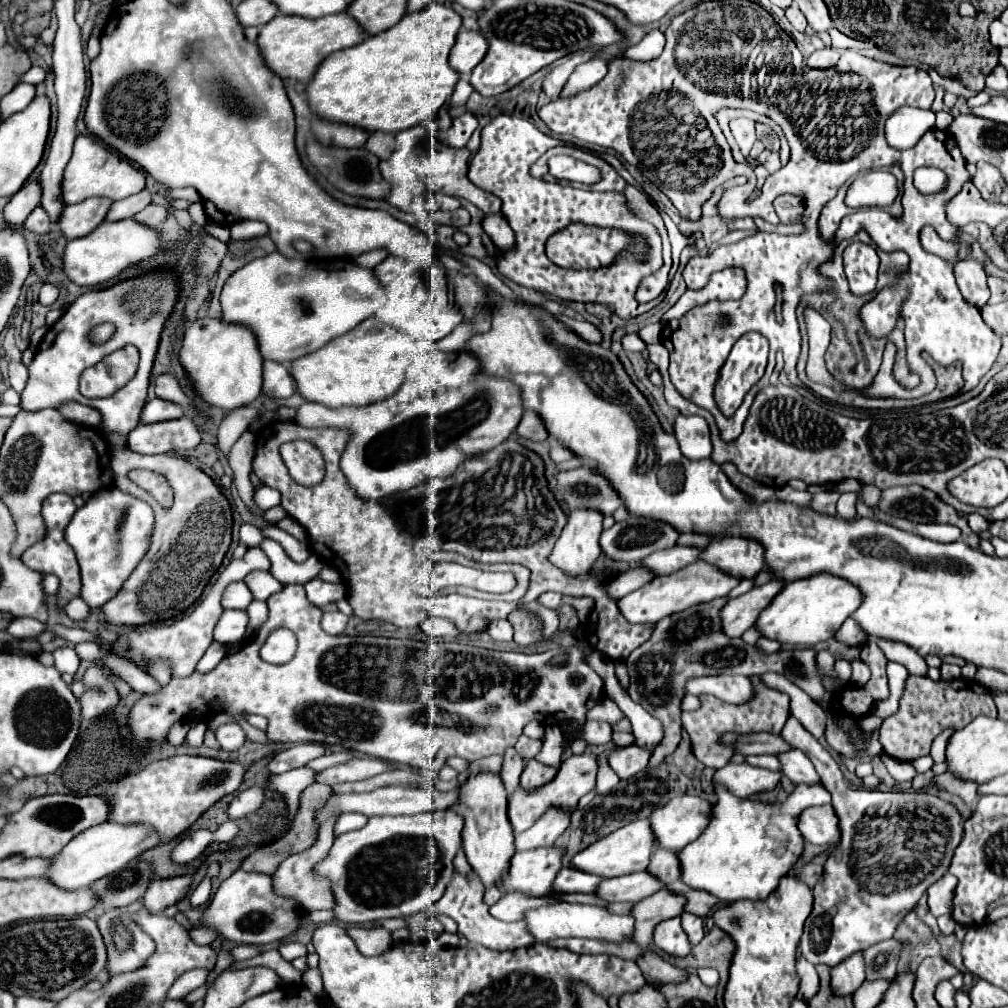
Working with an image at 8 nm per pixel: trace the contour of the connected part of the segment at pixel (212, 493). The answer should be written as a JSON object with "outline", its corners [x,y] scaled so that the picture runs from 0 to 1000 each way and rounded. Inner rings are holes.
{"outline":[[[112,443],[110,451],[112,451],[110,465],[114,469],[114,483],[150,499],[154,507],[154,527],[144,555],[130,568],[120,586],[108,598],[102,600],[102,610],[108,618],[114,620],[144,620],[170,614],[182,608],[199,592],[209,570],[217,564],[229,539],[229,521],[231,521],[229,501],[221,491],[219,483],[184,453],[140,451],[130,447],[128,443]],[[134,463],[156,465],[168,475],[174,487],[172,503],[168,505],[160,503],[152,495],[152,491],[136,483],[126,473],[126,469]]]}

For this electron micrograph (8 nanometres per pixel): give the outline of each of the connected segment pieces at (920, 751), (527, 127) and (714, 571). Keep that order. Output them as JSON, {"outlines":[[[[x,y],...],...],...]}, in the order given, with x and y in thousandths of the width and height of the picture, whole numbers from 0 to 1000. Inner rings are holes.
{"outlines":[[[[904,670],[898,680],[898,688],[892,695],[892,705],[880,711],[874,719],[876,745],[892,755],[906,755],[922,747],[926,733],[938,723],[953,723],[963,717],[971,707],[987,711],[985,688],[973,682],[969,676],[947,674],[947,676],[924,676],[922,672]]],[[[493,114],[483,126],[479,126],[477,130],[477,144],[475,144],[475,150],[469,154],[467,162],[465,162],[465,178],[477,186],[479,189],[485,189],[489,193],[493,193],[497,197],[497,211],[499,215],[503,217],[505,225],[509,227],[511,231],[511,245],[497,251],[491,259],[493,259],[493,267],[499,275],[515,281],[515,283],[521,283],[521,285],[527,285],[531,289],[537,289],[537,291],[543,291],[543,293],[549,293],[553,297],[559,297],[559,299],[576,299],[576,301],[598,301],[602,305],[606,305],[616,316],[630,316],[634,314],[636,311],[642,311],[644,307],[648,307],[650,301],[632,301],[630,299],[630,289],[632,289],[632,283],[634,279],[638,277],[638,273],[642,271],[648,271],[656,265],[658,257],[656,257],[656,237],[654,237],[654,231],[650,229],[650,225],[638,217],[632,217],[630,212],[625,209],[621,204],[621,197],[618,192],[613,190],[591,190],[591,189],[576,189],[576,188],[568,188],[568,186],[561,186],[561,184],[555,184],[555,182],[541,182],[537,178],[529,178],[526,174],[525,166],[533,160],[535,154],[539,154],[543,148],[547,148],[551,144],[547,144],[547,136],[537,132],[529,122],[525,122],[523,118],[517,118],[517,116],[511,116],[511,114]],[[568,219],[576,219],[576,221],[584,221],[584,223],[592,223],[592,225],[608,225],[608,227],[616,227],[624,233],[640,233],[640,237],[644,239],[646,243],[646,253],[644,257],[640,259],[634,259],[632,255],[624,253],[624,251],[614,251],[614,255],[602,263],[602,265],[594,265],[594,267],[576,267],[576,269],[570,269],[570,267],[559,267],[551,261],[547,261],[541,253],[541,239],[543,235],[549,231],[549,229],[555,229],[557,225],[561,225],[563,221],[568,221]]],[[[689,557],[684,563],[678,563],[670,568],[654,570],[654,572],[646,574],[632,586],[616,592],[612,596],[612,600],[614,600],[616,610],[626,618],[652,618],[654,614],[668,610],[672,606],[680,606],[691,598],[699,598],[709,592],[719,592],[731,578],[733,578],[731,572],[721,570],[721,568],[713,566],[711,563],[701,561],[697,557]]]]}

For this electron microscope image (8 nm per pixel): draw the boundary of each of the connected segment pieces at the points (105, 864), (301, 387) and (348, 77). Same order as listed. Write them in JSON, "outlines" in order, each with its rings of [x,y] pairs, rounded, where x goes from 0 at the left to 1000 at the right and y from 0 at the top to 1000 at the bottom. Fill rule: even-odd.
{"outlines":[[[[100,816],[94,820],[88,820],[86,824],[72,830],[49,856],[43,870],[47,870],[53,878],[57,878],[63,884],[76,884],[80,880],[88,880],[96,872],[120,862],[124,856],[140,848],[140,844],[146,844],[156,838],[154,824],[148,824],[148,820],[140,818],[118,818],[118,816]]],[[[362,316],[350,328],[328,336],[322,344],[289,360],[289,374],[295,390],[309,400],[318,400],[326,406],[362,404],[384,396],[398,384],[406,362],[408,334],[392,328],[386,322]]],[[[428,3],[416,13],[402,15],[382,33],[364,37],[348,49],[328,53],[305,84],[303,92],[309,112],[366,132],[396,132],[426,120],[449,92],[455,78],[443,63],[455,27],[457,17],[449,9]]]]}

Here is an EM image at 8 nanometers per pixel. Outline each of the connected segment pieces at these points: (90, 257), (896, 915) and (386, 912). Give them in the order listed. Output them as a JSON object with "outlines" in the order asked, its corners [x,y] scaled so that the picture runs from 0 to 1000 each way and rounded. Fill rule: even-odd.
{"outlines":[[[[124,217],[120,221],[100,221],[92,231],[86,235],[70,237],[63,249],[63,271],[76,283],[92,285],[98,281],[108,279],[110,275],[118,273],[126,263],[138,261],[158,249],[158,231],[150,229],[148,225]]],[[[783,709],[775,731],[785,739],[795,743],[809,761],[813,761],[813,767],[816,779],[822,783],[826,789],[826,803],[832,811],[832,824],[834,824],[834,834],[828,838],[828,842],[822,846],[818,860],[816,860],[816,872],[807,880],[807,890],[809,898],[799,914],[799,924],[793,934],[795,947],[807,955],[807,957],[820,957],[828,959],[836,955],[840,949],[846,945],[858,943],[864,938],[884,932],[888,926],[888,920],[892,914],[908,902],[912,890],[939,864],[945,844],[953,834],[953,809],[951,805],[918,787],[878,787],[878,785],[864,785],[864,783],[848,783],[842,781],[840,775],[836,773],[832,759],[828,753],[818,745],[807,729],[799,725],[799,721]]],[[[449,805],[416,809],[366,811],[360,822],[332,830],[328,844],[311,860],[314,872],[328,876],[334,914],[364,916],[412,908],[438,892],[449,866],[449,850],[457,840],[459,813]],[[408,874],[408,890],[406,890]]]]}

